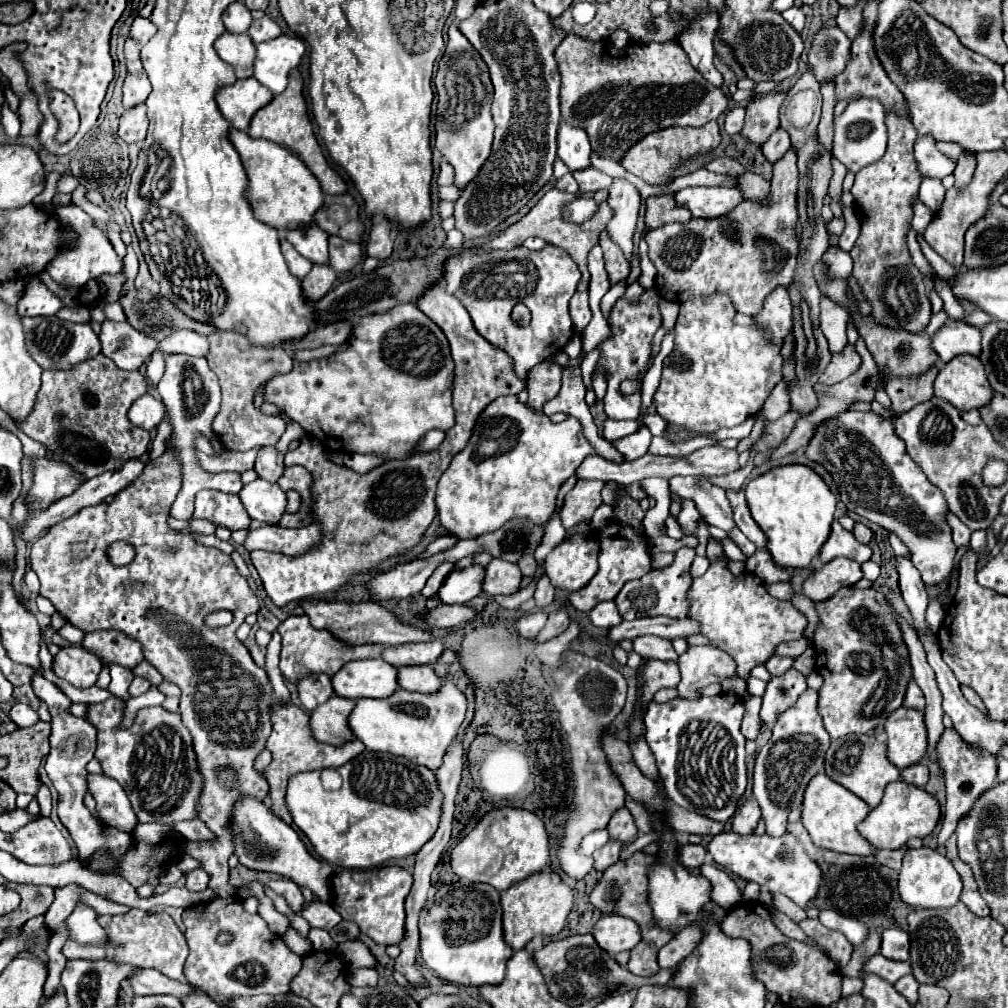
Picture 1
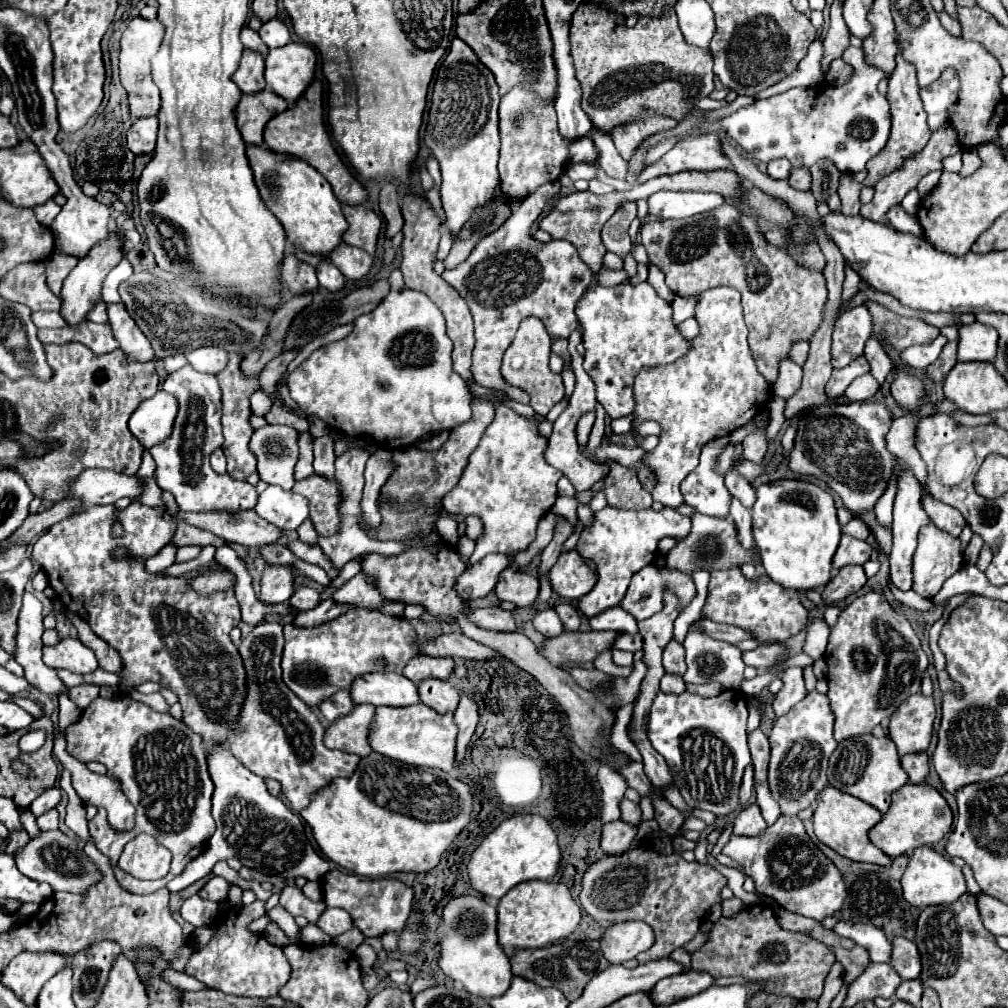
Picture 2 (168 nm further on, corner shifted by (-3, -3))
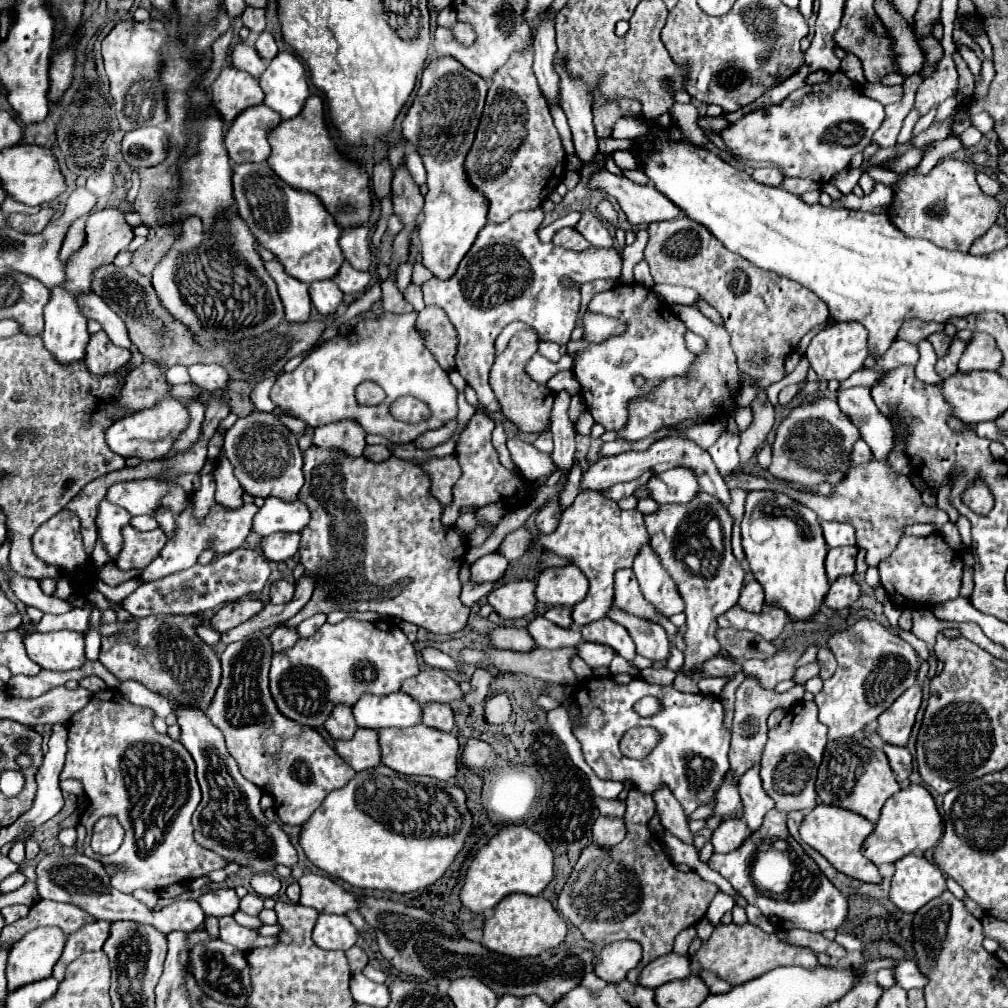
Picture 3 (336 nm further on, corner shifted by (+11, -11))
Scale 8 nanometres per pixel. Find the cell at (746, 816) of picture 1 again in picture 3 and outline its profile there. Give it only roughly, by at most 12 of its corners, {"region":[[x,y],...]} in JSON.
{"region":[[740,817],[720,823],[712,835],[716,853],[738,849],[750,837]]}

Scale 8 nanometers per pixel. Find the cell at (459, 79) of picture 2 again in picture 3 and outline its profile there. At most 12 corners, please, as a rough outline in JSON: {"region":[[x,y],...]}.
{"region":[[424,69],[402,123],[428,173],[422,263],[452,277],[488,223],[466,175],[488,83]]}

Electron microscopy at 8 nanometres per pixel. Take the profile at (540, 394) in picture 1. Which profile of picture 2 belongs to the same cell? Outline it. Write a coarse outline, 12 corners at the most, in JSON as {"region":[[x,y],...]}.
{"region":[[540,319],[520,323],[502,377],[530,395],[536,415],[564,397],[548,369],[550,337]]}

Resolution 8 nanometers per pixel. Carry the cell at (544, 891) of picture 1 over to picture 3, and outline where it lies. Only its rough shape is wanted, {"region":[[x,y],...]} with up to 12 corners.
{"region":[[512,893],[484,921],[482,945],[536,957],[566,923],[540,895]]}

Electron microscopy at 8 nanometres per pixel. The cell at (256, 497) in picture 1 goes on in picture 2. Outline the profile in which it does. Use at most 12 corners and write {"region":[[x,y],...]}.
{"region":[[280,487],[258,497],[256,513],[280,529],[298,529],[308,499]]}

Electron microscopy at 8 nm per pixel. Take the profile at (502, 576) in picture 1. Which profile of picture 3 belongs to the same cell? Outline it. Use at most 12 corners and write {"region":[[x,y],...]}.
{"region":[[508,581],[488,595],[502,619],[534,611],[536,581]]}

